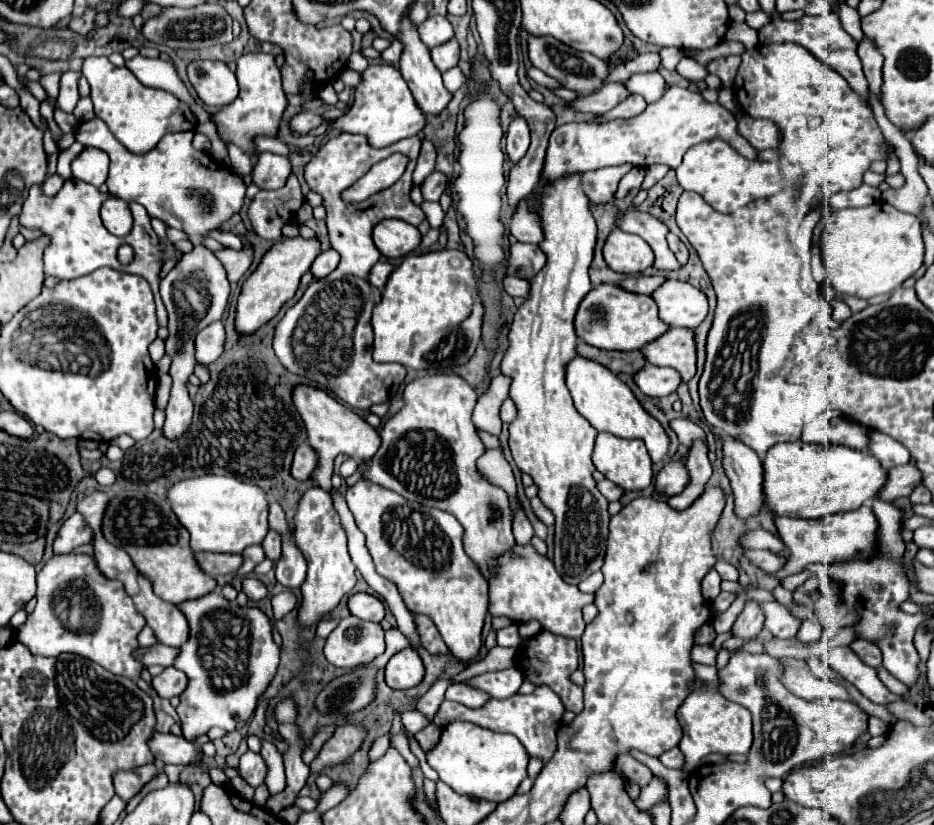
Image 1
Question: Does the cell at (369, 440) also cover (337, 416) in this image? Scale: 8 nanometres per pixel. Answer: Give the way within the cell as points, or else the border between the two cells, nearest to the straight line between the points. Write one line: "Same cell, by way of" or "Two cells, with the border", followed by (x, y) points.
Same cell, by way of (370, 434)

